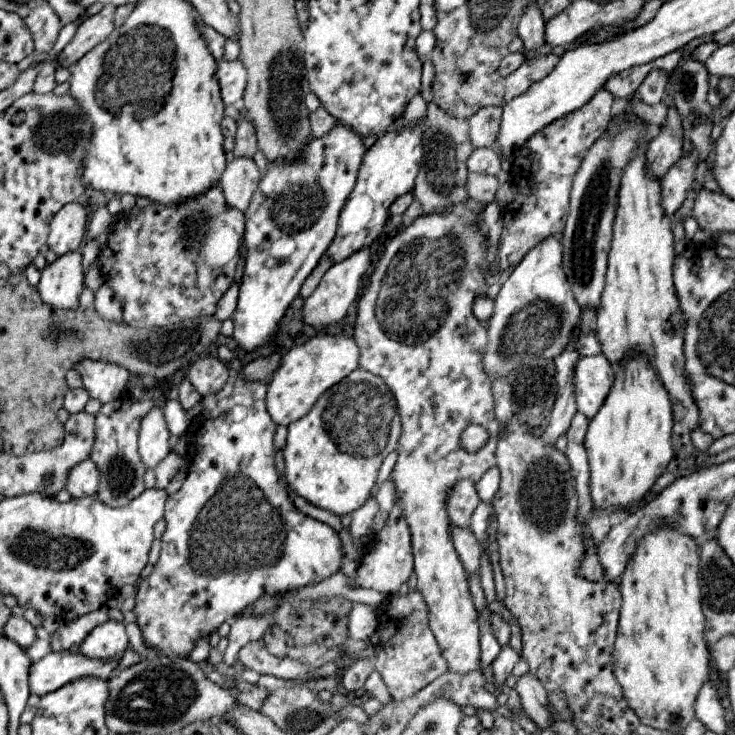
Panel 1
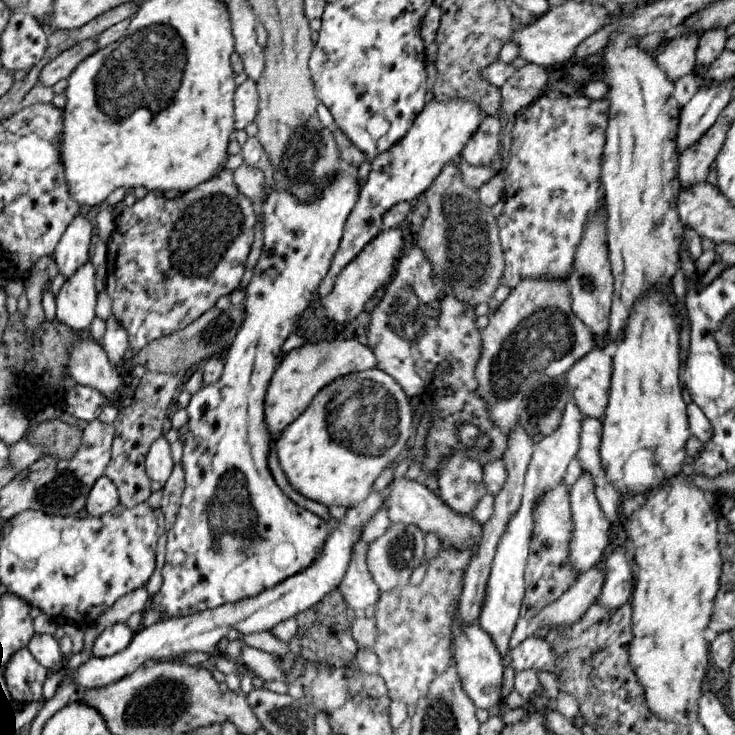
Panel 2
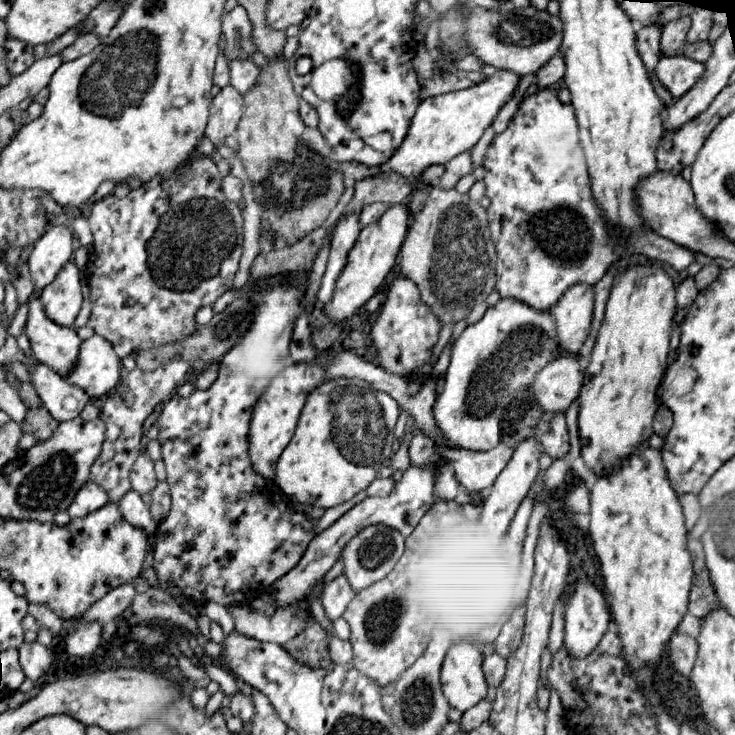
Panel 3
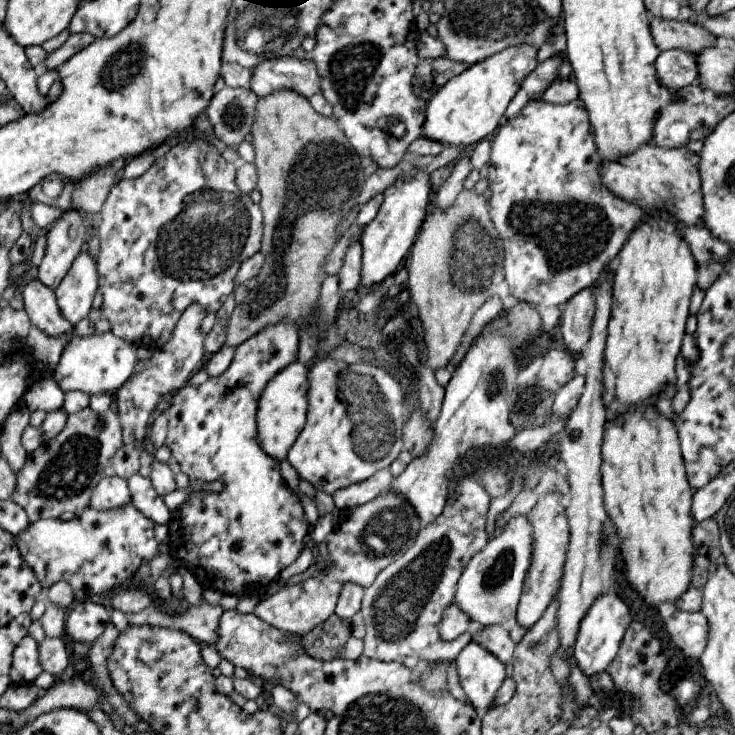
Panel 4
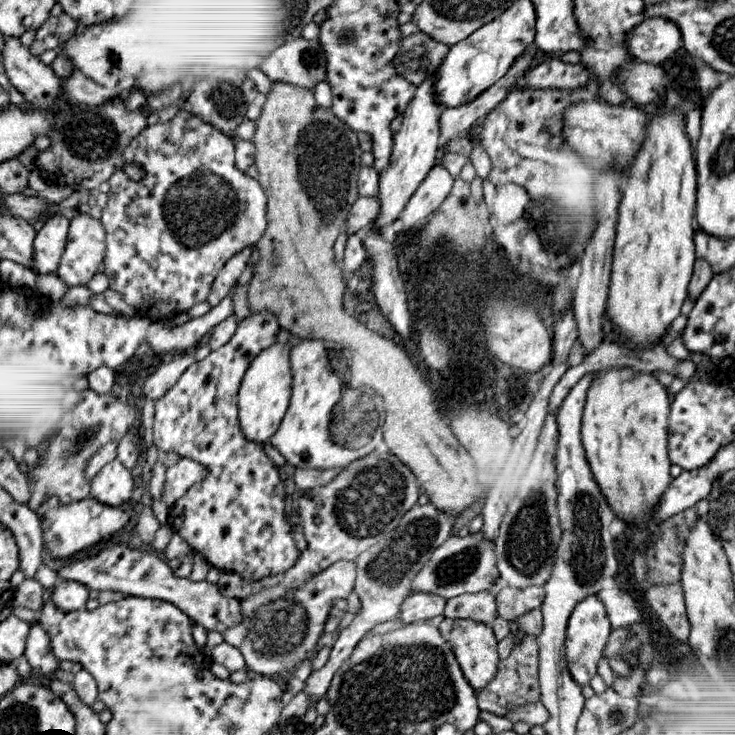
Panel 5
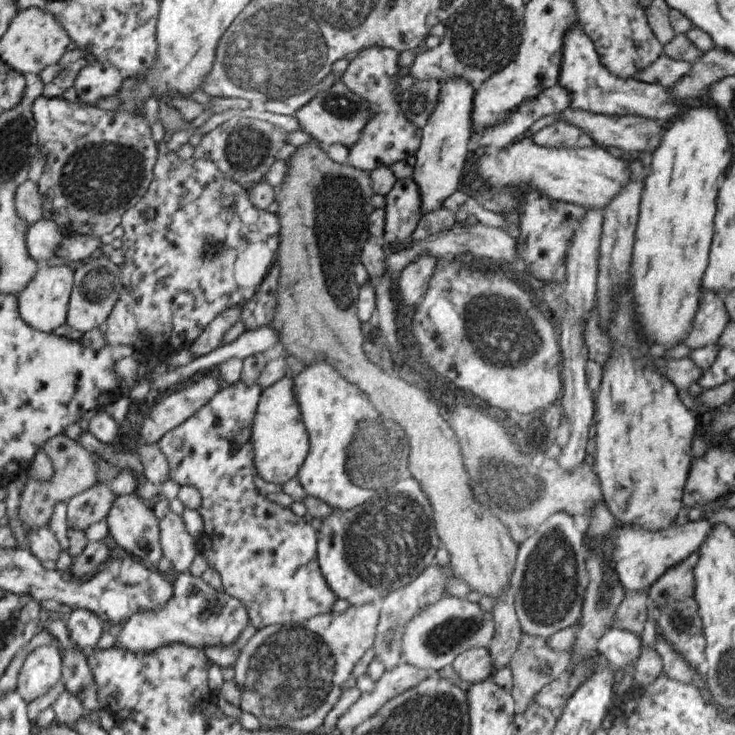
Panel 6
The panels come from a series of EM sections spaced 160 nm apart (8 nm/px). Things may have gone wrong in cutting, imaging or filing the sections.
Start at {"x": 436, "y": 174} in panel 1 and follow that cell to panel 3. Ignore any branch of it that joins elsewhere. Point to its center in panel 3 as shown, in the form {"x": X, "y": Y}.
{"x": 448, "y": 255}

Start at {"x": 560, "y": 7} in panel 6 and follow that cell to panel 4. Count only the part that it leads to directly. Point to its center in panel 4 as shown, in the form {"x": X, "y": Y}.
{"x": 468, "y": 108}

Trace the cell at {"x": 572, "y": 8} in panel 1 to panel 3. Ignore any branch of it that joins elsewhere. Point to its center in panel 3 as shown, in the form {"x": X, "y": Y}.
{"x": 522, "y": 42}

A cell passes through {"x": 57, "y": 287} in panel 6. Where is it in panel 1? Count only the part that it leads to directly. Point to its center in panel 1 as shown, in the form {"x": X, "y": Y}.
{"x": 67, "y": 232}

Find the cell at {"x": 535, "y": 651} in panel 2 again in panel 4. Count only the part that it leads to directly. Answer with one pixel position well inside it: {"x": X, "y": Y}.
{"x": 550, "y": 526}

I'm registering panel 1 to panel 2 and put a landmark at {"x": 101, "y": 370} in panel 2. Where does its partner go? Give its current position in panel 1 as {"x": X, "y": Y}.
{"x": 91, "y": 359}

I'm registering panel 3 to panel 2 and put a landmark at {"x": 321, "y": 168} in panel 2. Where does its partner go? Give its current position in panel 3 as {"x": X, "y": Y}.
{"x": 304, "y": 172}

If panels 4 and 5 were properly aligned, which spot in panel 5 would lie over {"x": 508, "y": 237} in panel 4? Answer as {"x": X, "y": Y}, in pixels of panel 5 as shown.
{"x": 502, "y": 215}

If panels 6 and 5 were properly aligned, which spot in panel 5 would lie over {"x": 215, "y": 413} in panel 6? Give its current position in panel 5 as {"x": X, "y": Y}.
{"x": 203, "y": 376}

